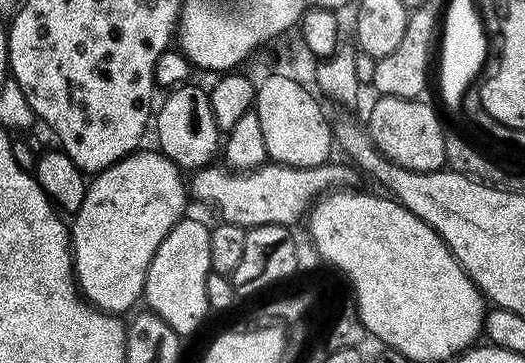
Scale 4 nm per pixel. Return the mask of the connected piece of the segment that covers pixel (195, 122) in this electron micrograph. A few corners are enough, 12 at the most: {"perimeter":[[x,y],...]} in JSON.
{"perimeter":[[174,87],[155,112],[161,155],[210,167],[223,130],[209,92]]}

